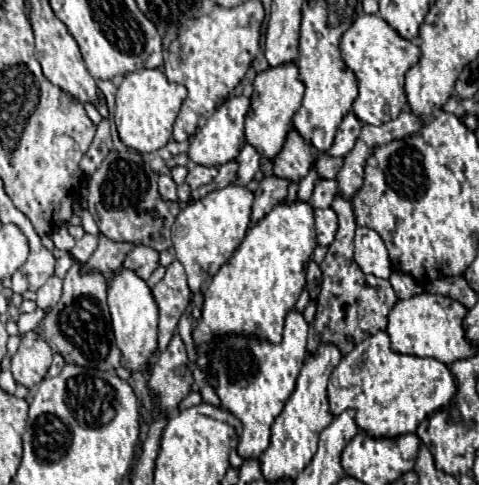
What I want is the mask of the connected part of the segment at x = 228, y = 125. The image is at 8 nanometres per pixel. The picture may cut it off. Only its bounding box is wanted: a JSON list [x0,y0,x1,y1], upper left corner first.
[188,96,250,166]

